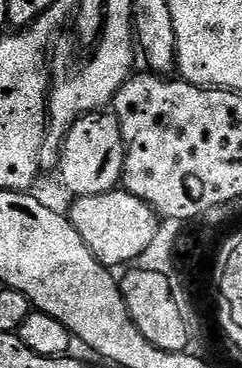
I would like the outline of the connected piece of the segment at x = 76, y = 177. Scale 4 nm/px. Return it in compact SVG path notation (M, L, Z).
M95 112L80 116L70 126L58 156L56 174L62 177L62 186L74 198L100 196L119 189L124 172L126 145L120 132L118 117L113 112Z

